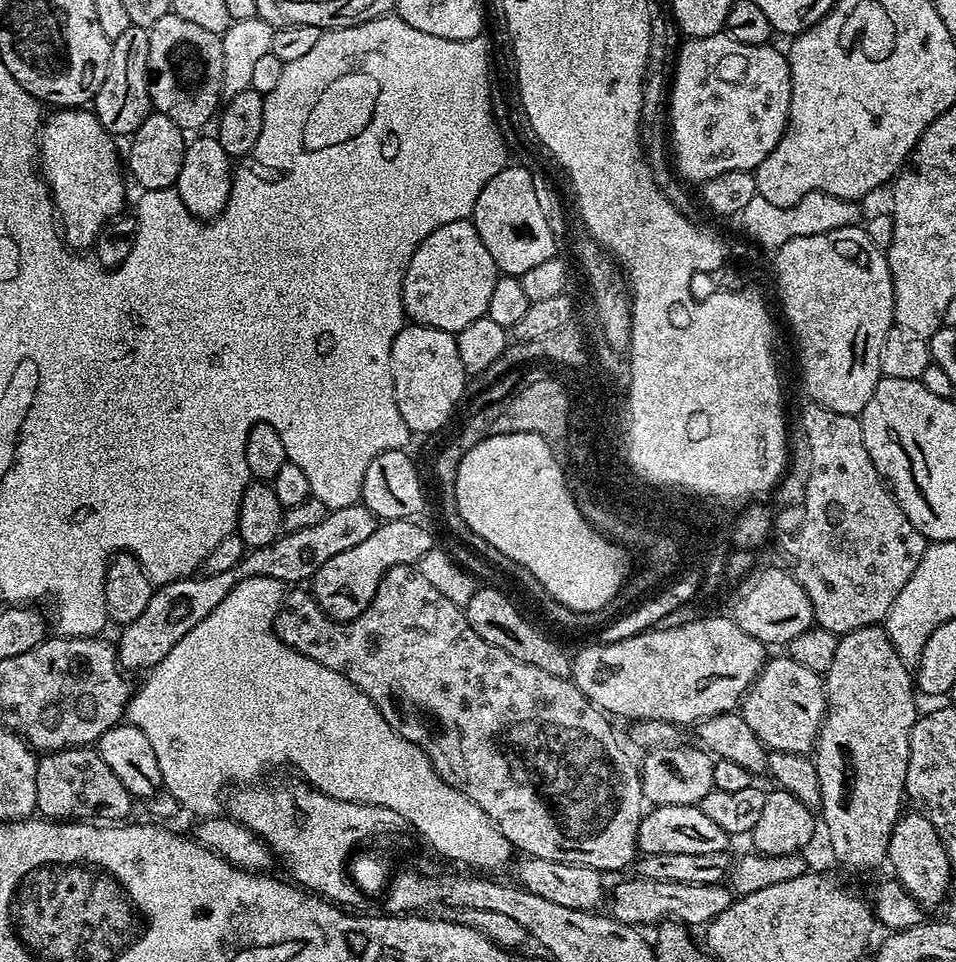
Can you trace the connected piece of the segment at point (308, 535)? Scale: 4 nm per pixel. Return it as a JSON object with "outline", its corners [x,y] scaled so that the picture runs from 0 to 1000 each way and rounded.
{"outline":[[[379,522],[358,526],[343,531],[337,543],[324,547],[324,551],[297,553],[282,568],[265,570],[249,584],[249,588],[241,588],[241,593],[232,593],[232,597],[202,597],[195,603],[183,603],[177,607],[166,608],[160,614],[157,626],[153,626],[153,634],[140,642],[140,647],[129,650],[123,668],[123,690],[135,700],[158,696],[163,693],[207,647],[211,647],[222,637],[224,630],[249,609],[257,601],[277,599],[294,603],[299,609],[314,609],[325,604],[327,597],[349,576],[358,576],[358,572],[366,572],[366,568],[374,568],[381,560],[391,555],[395,542],[393,535]]]}

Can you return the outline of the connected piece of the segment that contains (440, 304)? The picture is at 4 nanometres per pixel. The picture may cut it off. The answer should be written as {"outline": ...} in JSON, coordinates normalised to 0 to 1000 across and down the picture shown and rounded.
{"outline":[[[493,228],[458,235],[433,260],[433,268],[423,286],[423,322],[433,337],[445,337],[463,345],[482,345],[492,335],[510,326],[513,305],[521,290],[521,280],[513,260],[500,247]]]}

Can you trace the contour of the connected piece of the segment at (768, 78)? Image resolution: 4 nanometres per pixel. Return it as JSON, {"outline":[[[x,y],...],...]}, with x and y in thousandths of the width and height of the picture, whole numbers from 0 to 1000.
{"outline":[[[760,35],[725,37],[714,44],[705,58],[707,80],[701,83],[701,158],[707,161],[708,177],[727,189],[764,177],[787,179],[814,152],[824,132],[828,82],[823,57],[806,45],[781,46]]]}

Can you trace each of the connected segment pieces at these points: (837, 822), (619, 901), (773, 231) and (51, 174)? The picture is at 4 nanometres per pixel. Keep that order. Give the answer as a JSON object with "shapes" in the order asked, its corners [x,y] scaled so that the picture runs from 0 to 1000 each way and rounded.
{"shapes":[[[[911,649],[892,657],[886,657],[884,661],[879,662],[877,676],[872,679],[872,689],[868,691],[868,696],[861,704],[864,735],[862,738],[862,749],[858,753],[858,762],[854,764],[854,775],[851,779],[851,789],[856,800],[856,817],[858,818],[857,843],[860,845],[861,864],[862,861],[866,864],[866,877],[870,880],[870,886],[874,889],[876,896],[884,898],[887,902],[916,902],[921,897],[923,899],[926,897],[933,864],[938,852],[944,847],[944,841],[947,839],[947,837],[945,838],[946,832],[948,833],[946,818],[948,817],[948,800],[952,792],[952,763],[960,747],[956,703],[952,694],[950,699],[950,694],[951,691],[941,683],[939,676],[935,676],[928,656],[924,652]]],[[[662,910],[662,915],[653,915],[644,924],[639,924],[640,945],[638,951],[651,960],[675,963],[689,962],[697,956],[706,956],[717,963],[732,960],[738,963],[755,946],[763,944],[768,935],[765,922],[751,919],[719,919],[700,915],[676,915],[673,911]]],[[[848,200],[825,216],[815,216],[801,210],[801,206],[791,203],[785,206],[780,218],[776,221],[778,237],[799,258],[811,260],[818,257],[826,247],[843,247],[847,243],[860,243],[868,239],[877,239],[881,235],[895,233],[896,213],[890,208],[882,208],[876,204],[869,204],[863,200]]],[[[81,110],[55,117],[42,134],[40,170],[71,257],[92,260],[99,255],[104,241],[131,219],[128,162],[121,159],[122,147],[107,131],[99,115]]]]}

